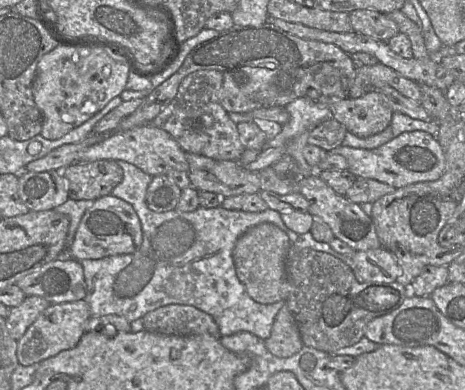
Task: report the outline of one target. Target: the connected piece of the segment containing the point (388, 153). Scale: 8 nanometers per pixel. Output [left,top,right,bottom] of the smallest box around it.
[329,130,446,189]

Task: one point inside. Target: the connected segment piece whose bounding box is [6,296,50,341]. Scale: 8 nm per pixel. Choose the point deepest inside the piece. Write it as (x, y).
(20, 317)

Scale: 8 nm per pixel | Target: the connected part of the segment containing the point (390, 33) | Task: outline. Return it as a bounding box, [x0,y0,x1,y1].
[349,9,399,42]

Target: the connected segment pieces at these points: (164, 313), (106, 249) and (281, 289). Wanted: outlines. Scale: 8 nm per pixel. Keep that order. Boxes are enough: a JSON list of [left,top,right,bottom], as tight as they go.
[[142,304,221,339],[67,194,142,261],[233,223,290,304]]

